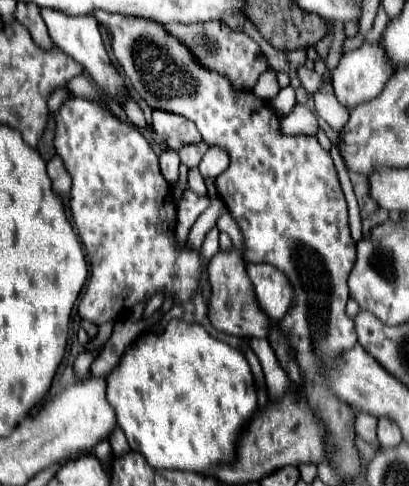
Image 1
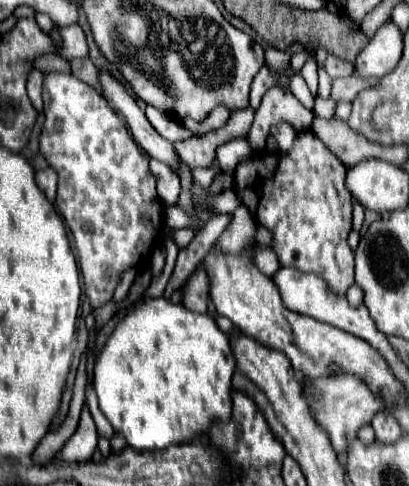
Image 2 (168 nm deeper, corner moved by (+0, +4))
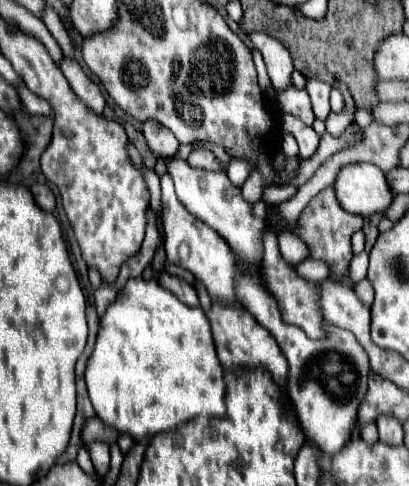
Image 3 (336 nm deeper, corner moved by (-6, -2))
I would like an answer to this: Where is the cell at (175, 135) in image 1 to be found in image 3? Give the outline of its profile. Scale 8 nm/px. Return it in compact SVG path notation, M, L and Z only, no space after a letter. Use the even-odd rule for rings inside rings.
M155 119L143 123L143 135L147 139L147 145L159 159L173 157L179 149L179 141L175 139L175 135L171 135L171 131L167 131L167 127L163 127L161 123L155 123Z

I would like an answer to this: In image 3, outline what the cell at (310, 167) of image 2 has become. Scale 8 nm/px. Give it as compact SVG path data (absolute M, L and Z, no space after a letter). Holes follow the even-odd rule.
M329 185L319 195L315 195L309 205L301 211L293 233L307 245L309 257L325 261L329 265L329 275L337 279L341 285L349 285L349 263L351 263L351 235L363 227L363 217L343 211L339 201L335 199L335 191Z

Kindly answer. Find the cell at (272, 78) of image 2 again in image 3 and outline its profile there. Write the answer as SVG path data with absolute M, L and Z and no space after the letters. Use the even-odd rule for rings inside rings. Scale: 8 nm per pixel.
M307 79L307 93L311 97L311 103L313 103L313 111L315 111L315 117L317 119L327 119L329 115L329 93L331 93L331 85L323 83L321 79Z

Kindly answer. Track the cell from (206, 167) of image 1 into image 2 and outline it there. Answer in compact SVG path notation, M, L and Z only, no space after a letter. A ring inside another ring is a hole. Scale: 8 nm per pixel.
M233 139L217 147L217 161L223 173L235 173L237 165L257 153L247 139Z

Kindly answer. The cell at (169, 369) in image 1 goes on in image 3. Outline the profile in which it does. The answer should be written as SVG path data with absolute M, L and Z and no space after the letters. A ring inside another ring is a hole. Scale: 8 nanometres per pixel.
M129 279L123 293L125 297L119 297L107 307L97 333L95 351L85 369L89 399L99 419L141 443L143 439L153 439L157 433L187 423L187 419L195 419L207 409L225 409L225 371L219 363L205 311L201 307L187 307L167 289L159 287L155 279Z

